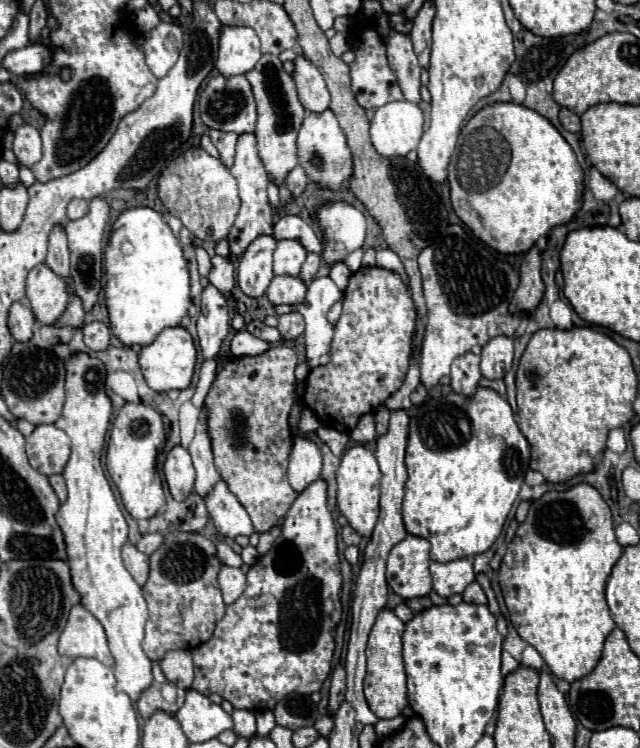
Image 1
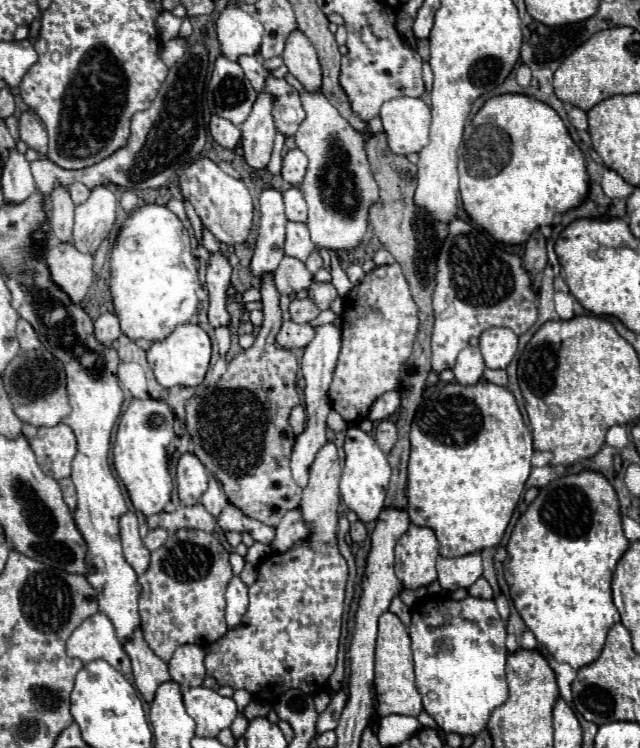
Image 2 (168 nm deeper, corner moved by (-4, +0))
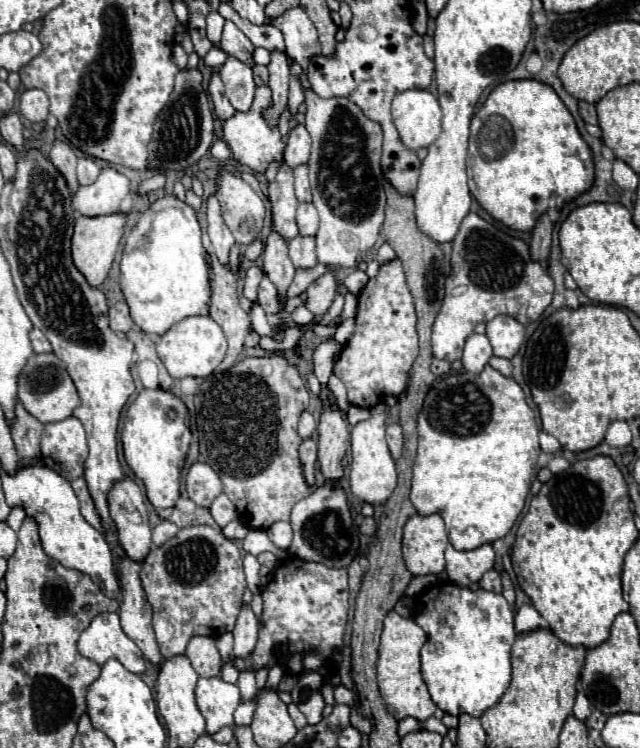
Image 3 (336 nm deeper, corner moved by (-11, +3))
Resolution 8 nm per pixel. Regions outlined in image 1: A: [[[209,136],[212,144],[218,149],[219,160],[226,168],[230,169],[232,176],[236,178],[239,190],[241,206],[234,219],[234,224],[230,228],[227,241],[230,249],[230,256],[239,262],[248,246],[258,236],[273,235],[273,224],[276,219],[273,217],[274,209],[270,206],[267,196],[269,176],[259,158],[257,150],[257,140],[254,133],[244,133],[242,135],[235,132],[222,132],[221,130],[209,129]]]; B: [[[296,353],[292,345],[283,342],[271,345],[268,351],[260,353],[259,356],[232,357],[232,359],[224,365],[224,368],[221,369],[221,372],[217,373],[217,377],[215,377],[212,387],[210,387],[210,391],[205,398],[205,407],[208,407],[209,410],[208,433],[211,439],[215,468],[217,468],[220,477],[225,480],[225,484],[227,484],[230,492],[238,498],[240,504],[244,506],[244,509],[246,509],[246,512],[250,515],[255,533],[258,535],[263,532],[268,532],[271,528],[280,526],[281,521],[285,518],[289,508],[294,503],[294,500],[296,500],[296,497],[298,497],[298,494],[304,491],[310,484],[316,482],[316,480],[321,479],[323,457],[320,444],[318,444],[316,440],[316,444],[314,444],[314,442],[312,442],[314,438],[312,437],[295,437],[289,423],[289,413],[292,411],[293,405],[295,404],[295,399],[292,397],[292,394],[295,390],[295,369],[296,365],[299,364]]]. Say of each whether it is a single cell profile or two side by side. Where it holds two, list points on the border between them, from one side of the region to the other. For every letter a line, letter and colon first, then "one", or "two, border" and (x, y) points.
A: two, border (239, 135), (234, 152), (230, 168)
B: two, border (294, 436), (288, 457), (286, 479), (297, 494)

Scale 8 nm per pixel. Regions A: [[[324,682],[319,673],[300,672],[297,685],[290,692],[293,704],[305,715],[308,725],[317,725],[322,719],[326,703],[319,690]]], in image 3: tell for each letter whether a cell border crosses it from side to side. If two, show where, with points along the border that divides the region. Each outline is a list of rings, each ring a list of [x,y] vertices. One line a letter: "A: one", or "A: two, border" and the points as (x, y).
A: one

